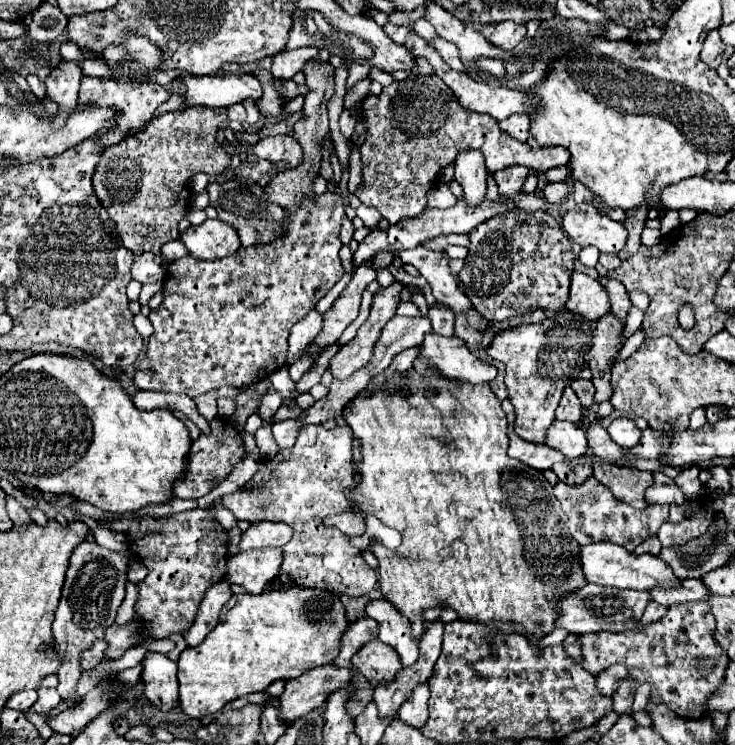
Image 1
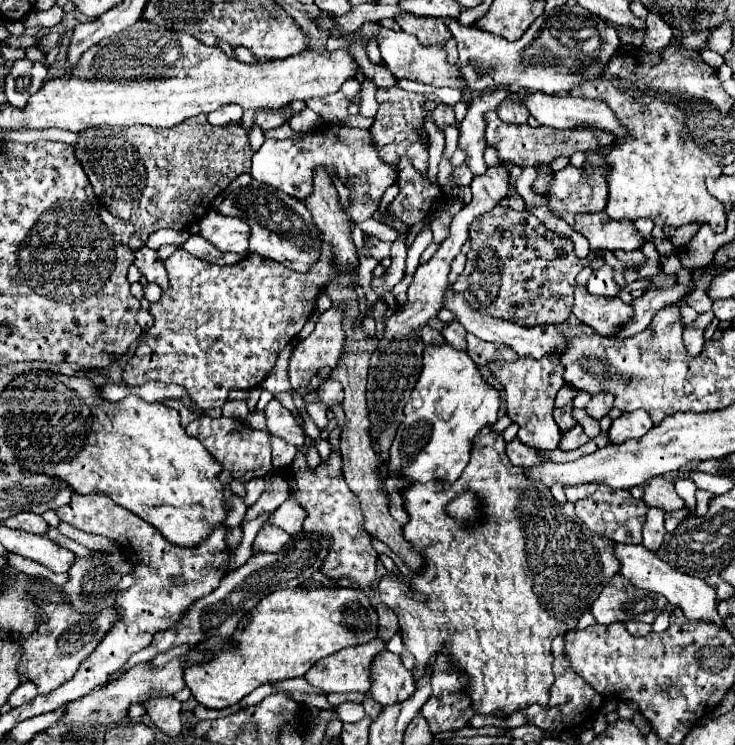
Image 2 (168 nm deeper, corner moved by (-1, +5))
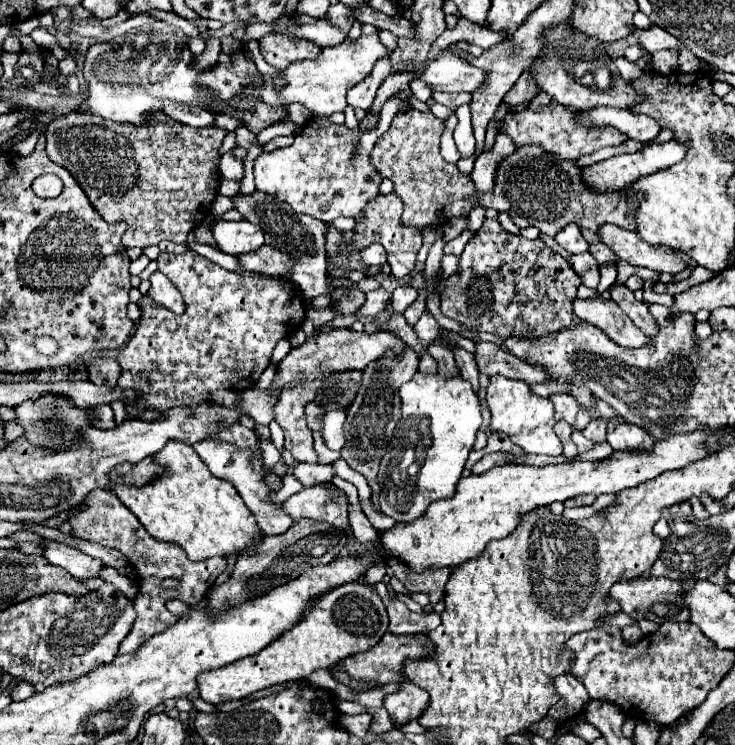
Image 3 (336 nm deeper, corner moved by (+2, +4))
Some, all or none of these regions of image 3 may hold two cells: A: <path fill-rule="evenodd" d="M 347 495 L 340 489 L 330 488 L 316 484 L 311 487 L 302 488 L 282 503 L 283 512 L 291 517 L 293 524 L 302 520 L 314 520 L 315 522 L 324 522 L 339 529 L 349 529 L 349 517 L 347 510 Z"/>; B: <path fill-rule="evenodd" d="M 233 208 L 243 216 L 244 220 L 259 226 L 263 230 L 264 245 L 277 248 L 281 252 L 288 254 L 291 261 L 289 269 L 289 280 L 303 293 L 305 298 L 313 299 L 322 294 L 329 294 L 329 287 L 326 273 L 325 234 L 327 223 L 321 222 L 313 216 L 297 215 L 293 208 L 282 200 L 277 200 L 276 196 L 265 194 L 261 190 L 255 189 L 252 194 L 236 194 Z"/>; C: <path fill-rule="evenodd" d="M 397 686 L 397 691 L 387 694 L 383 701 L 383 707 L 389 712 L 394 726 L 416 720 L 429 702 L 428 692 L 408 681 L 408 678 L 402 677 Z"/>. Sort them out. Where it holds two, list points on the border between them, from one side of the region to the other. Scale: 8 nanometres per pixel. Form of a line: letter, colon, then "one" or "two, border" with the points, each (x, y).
A: one
B: one
C: one

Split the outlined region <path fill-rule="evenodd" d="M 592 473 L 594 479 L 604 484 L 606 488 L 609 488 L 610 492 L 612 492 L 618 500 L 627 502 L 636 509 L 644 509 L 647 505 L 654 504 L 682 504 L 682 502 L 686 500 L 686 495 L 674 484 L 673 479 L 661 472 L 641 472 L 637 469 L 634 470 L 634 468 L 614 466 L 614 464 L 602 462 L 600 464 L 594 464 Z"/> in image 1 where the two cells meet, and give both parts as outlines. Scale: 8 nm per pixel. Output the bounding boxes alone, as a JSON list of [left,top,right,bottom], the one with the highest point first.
[[594,462,652,509],[645,472,686,505]]

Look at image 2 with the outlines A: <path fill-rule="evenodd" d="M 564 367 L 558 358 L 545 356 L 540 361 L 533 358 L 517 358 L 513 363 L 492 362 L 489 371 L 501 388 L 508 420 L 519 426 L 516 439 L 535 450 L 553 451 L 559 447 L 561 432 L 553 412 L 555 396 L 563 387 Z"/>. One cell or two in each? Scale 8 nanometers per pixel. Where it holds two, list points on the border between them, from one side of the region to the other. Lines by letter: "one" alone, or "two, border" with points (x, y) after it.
A: one

